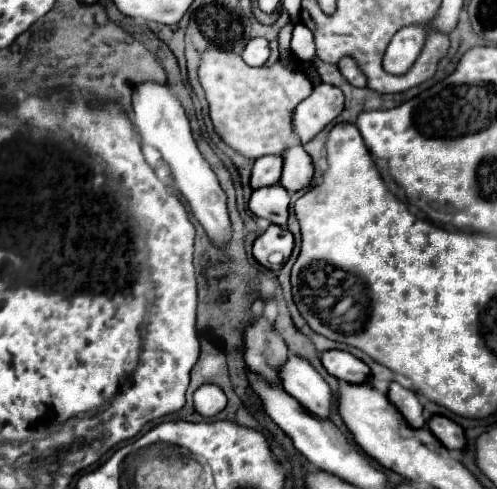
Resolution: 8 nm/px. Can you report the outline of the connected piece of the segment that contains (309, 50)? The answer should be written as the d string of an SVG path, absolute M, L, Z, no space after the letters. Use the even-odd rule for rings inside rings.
M297 24L291 38L291 52L301 61L310 62L316 55L314 35L307 26Z

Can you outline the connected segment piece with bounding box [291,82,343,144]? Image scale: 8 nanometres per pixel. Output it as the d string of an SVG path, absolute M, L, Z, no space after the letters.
M317 84L303 102L295 106L293 112L293 132L299 136L301 144L309 142L317 132L321 132L331 120L335 120L343 110L343 92L331 84Z

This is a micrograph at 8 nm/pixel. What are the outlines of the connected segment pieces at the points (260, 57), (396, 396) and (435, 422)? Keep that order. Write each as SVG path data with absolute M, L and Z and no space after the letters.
M251 38L241 52L241 58L249 66L263 66L269 58L269 42L265 38Z
M391 382L389 386L389 398L395 404L395 408L403 414L405 422L411 428L423 428L425 426L425 418L423 418L423 408L419 404L419 398L413 390L403 388L397 382Z
M431 416L429 420L429 430L431 434L435 434L435 438L445 446L445 448L453 448L453 450L461 450L465 446L465 434L463 428L459 424L455 424L453 420L449 420L447 416Z

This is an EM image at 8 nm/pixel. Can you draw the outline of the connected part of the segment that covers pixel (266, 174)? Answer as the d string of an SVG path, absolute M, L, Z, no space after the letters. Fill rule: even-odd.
M263 156L255 160L253 172L251 172L251 188L263 188L263 186L273 186L279 182L283 160L279 156Z

